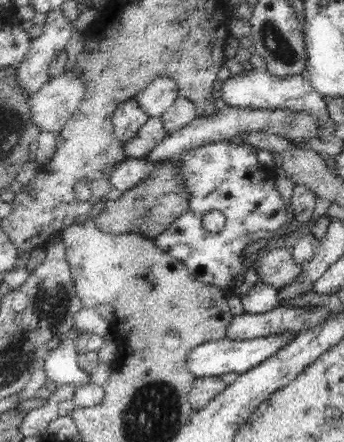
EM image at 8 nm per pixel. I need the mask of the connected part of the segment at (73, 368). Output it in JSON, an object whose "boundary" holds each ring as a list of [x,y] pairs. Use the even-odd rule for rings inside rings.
{"boundary":[[[72,325],[72,330],[66,338],[45,357],[44,371],[47,379],[54,381],[57,386],[72,385],[80,387],[92,382],[92,375],[88,375],[77,362],[78,352],[75,350],[75,341],[81,331]]]}

